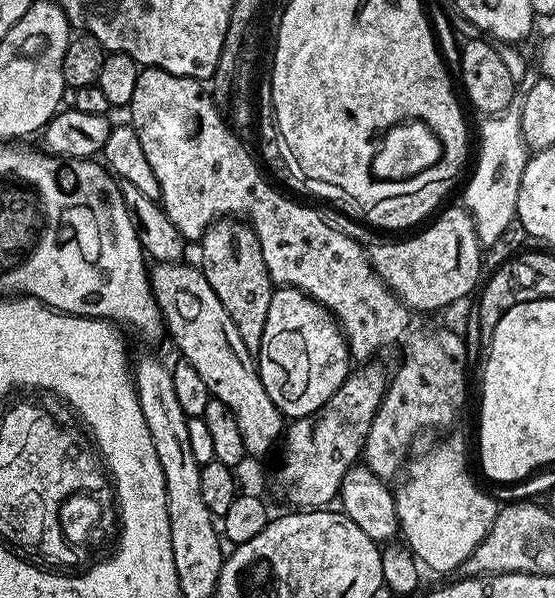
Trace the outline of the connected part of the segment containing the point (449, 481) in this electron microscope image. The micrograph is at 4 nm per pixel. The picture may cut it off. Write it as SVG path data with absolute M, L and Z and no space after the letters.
M452 444L424 452L417 460L409 459L407 472L404 485L394 492L403 543L427 571L457 571L486 538L498 504L472 481L471 474L464 469L463 450Z

